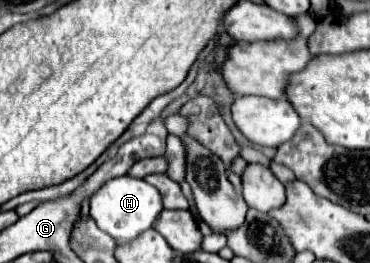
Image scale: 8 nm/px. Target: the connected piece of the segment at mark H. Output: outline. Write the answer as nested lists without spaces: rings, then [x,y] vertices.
[[[128,174],[108,180],[108,184],[102,184],[102,188],[98,188],[98,192],[90,198],[90,216],[94,218],[98,228],[110,234],[118,244],[128,242],[136,238],[140,232],[148,230],[160,212],[162,212],[160,192],[146,180],[132,178]]]

